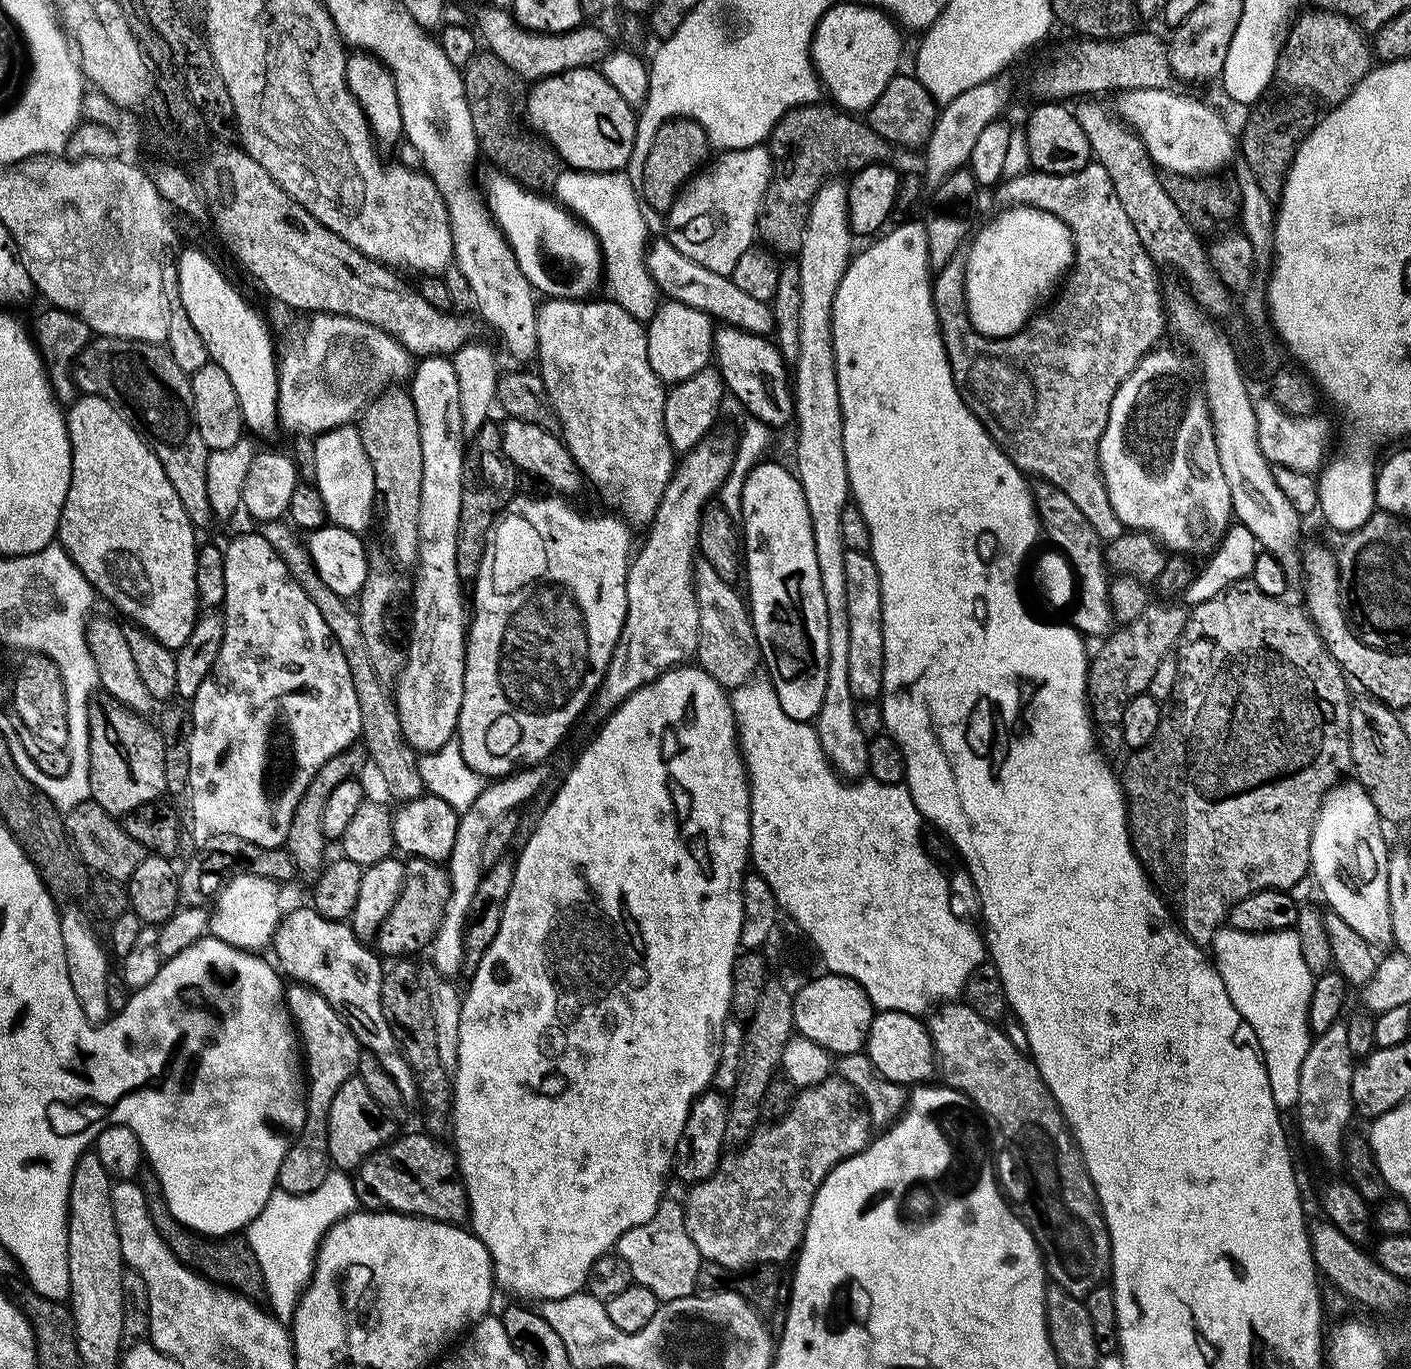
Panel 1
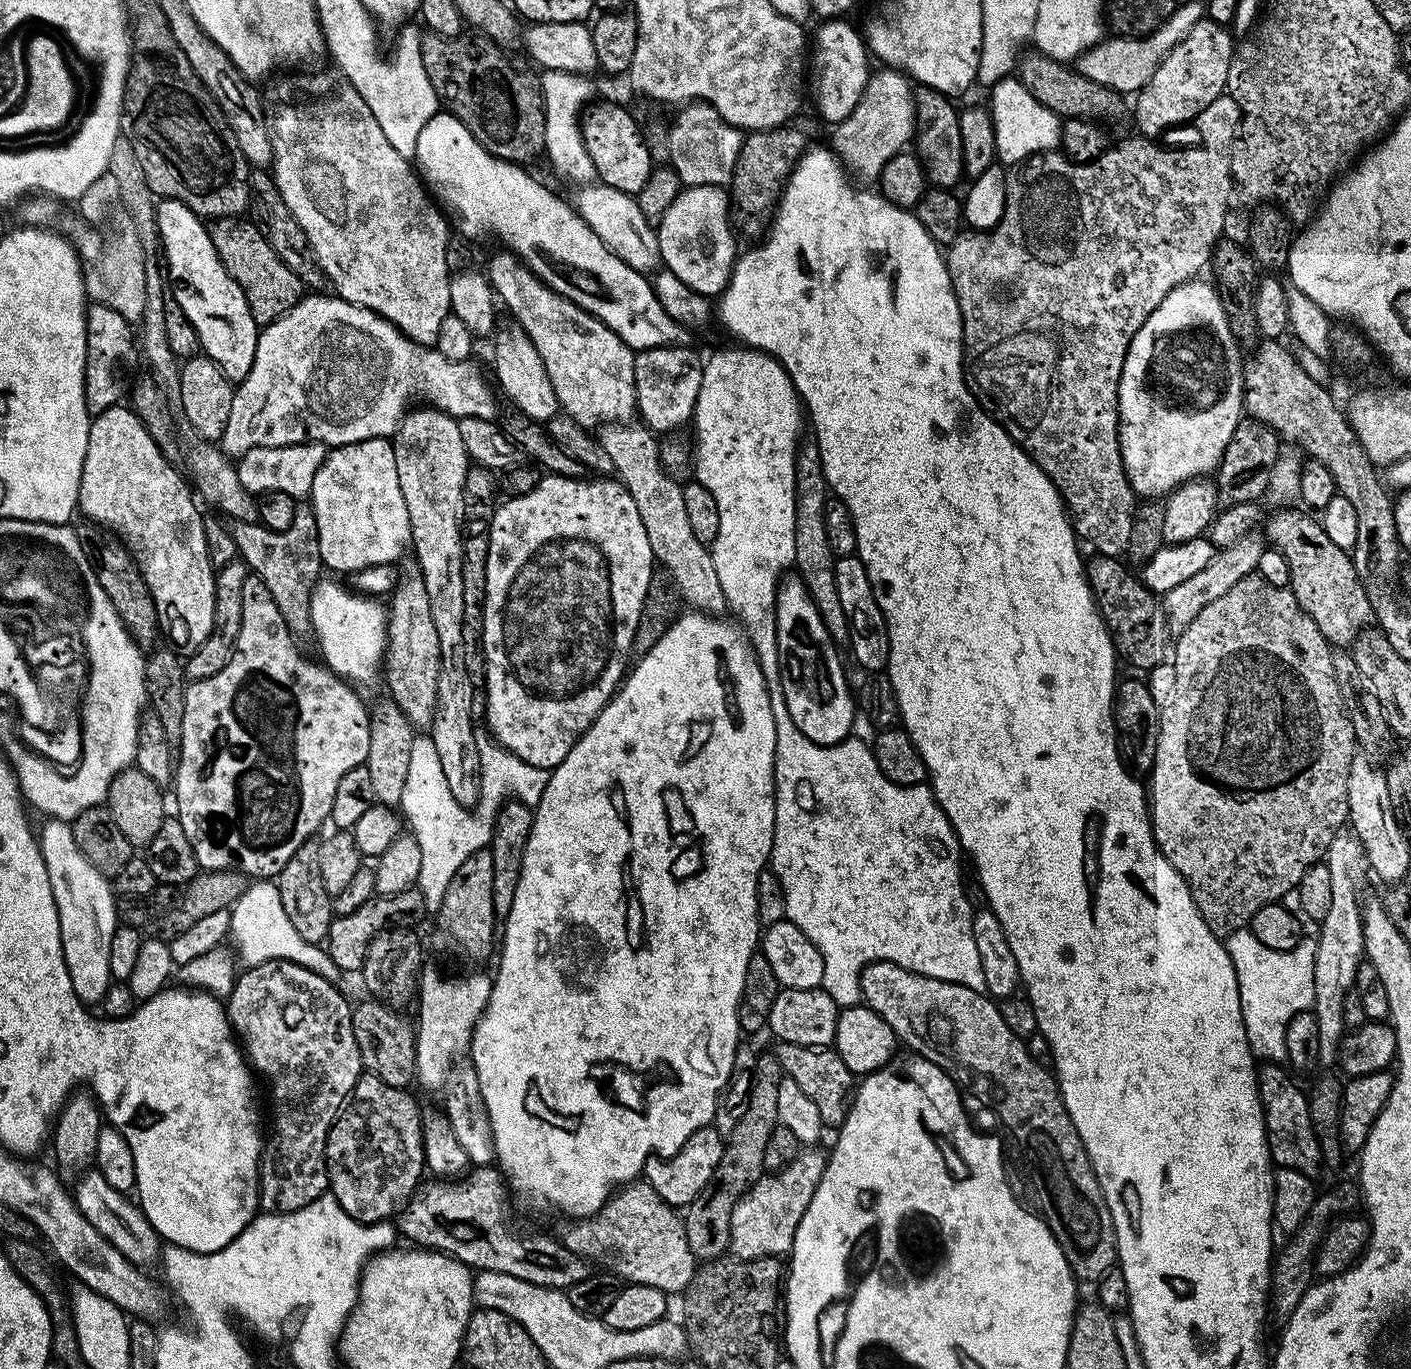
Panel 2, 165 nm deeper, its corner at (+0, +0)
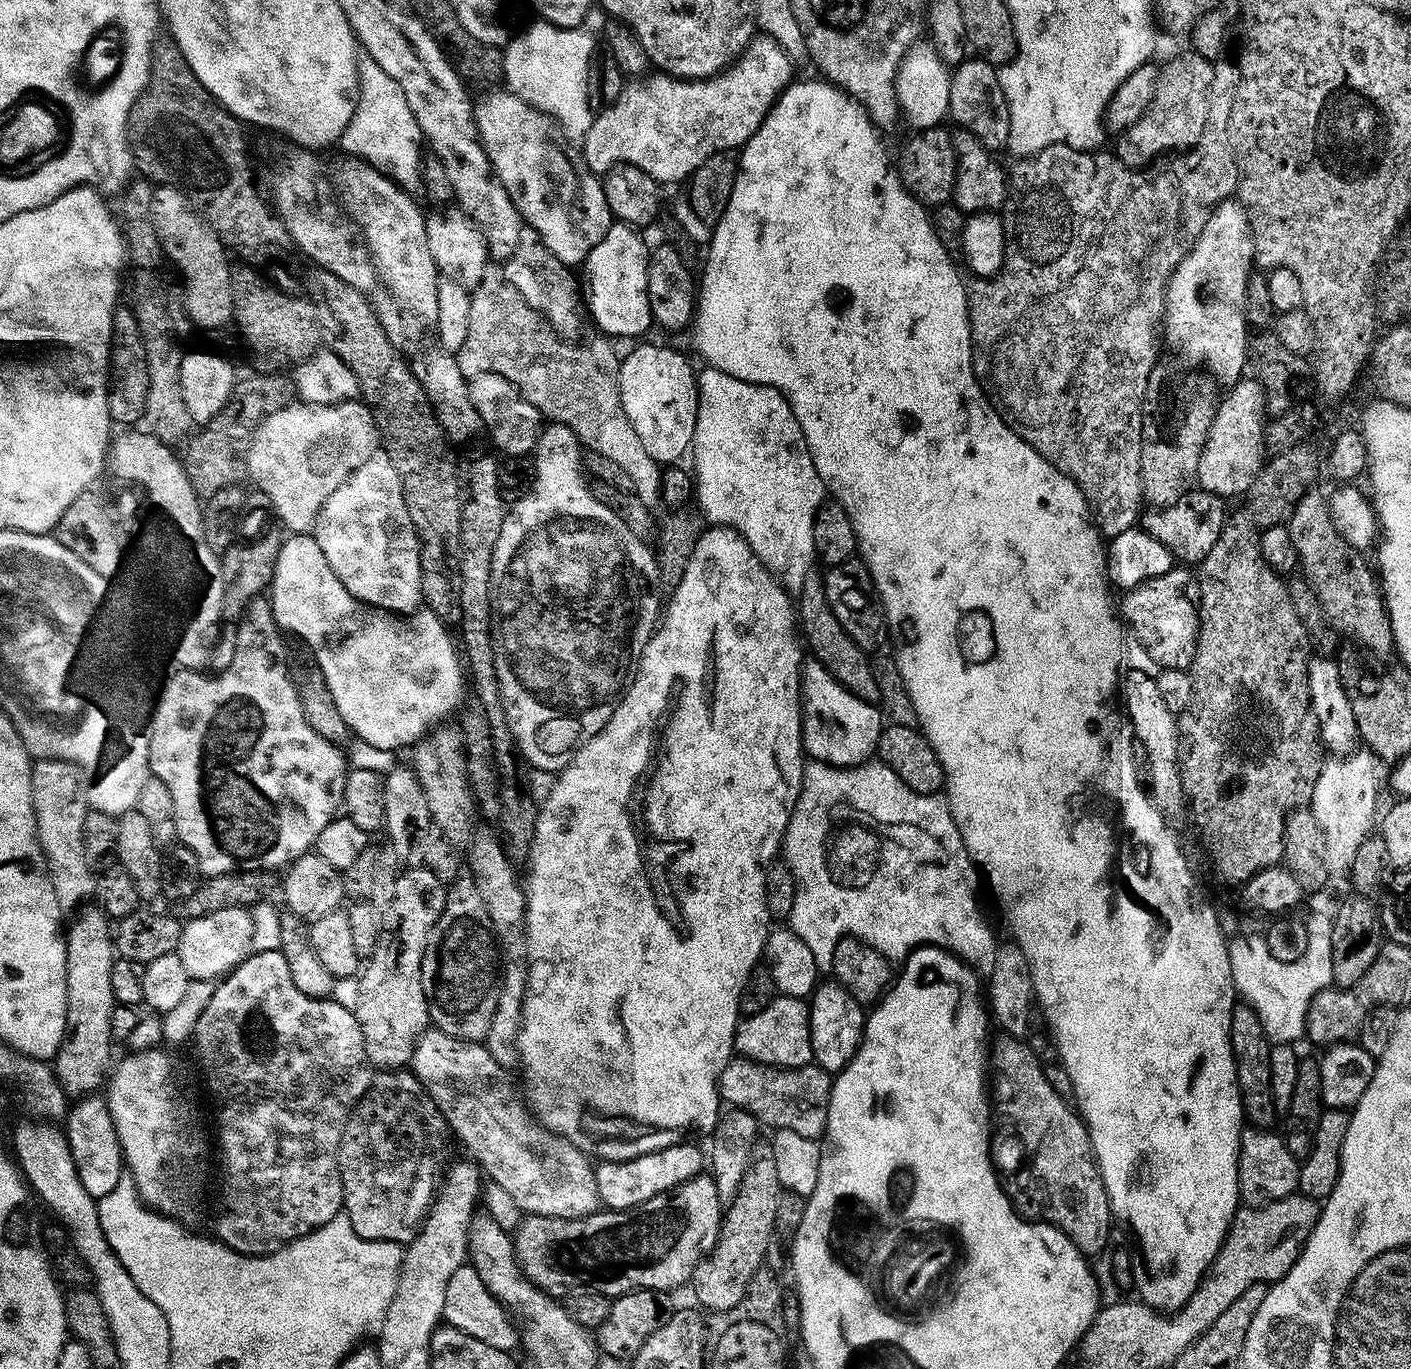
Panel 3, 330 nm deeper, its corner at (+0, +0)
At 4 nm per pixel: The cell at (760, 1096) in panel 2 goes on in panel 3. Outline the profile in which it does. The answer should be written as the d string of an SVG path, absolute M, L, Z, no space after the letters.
M771 1154L757 1155L745 1170L736 1196L723 1213L716 1243L692 1274L690 1284L696 1287L695 1303L701 1309L709 1308L713 1314L719 1314L738 1306L744 1299L752 1277L761 1271L765 1263L766 1246L774 1230L774 1214L781 1193L782 1185L774 1158Z

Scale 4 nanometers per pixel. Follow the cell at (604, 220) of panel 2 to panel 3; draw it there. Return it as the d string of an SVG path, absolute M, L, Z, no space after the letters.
M501 90L484 96L474 108L476 132L492 170L502 182L514 206L540 235L540 240L563 264L583 265L588 252L614 223L601 181L588 178L580 184L570 161L551 140L558 128L552 117L530 107L513 92Z

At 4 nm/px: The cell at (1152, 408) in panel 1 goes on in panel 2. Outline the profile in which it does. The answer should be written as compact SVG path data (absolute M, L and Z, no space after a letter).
M1193 278L1184 284L1179 284L1162 302L1158 302L1158 310L1142 322L1138 334L1128 347L1126 362L1122 366L1120 375L1120 385L1118 386L1118 406L1120 407L1120 453L1124 469L1128 475L1128 481L1132 491L1140 498L1164 498L1169 492L1179 488L1188 480L1198 480L1208 478L1216 472L1223 458L1223 452L1226 450L1227 443L1230 442L1231 435L1235 428L1245 415L1244 407L1244 363L1242 355L1240 356L1241 345L1238 343L1235 334L1228 325L1228 312L1224 309L1224 304L1220 300L1220 293L1215 283L1207 284L1204 278Z

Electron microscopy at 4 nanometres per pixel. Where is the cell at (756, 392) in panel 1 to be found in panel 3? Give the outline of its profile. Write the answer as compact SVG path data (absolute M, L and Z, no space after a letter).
M614 222L606 230L601 240L589 250L584 259L582 271L582 296L586 301L586 312L592 315L592 320L601 328L603 335L612 336L640 336L650 325L650 313L648 311L648 257L649 245L644 245L644 240L639 231L630 224Z

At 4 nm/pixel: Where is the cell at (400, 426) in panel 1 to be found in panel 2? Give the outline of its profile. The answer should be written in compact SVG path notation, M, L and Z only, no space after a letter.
M408 558L403 564L404 569L399 569L396 584L386 600L388 645L384 647L382 680L388 683L387 695L396 703L398 710L406 714L413 729L428 730L432 727L438 698L438 633L430 614L430 597L426 595L426 582L418 562L415 558Z

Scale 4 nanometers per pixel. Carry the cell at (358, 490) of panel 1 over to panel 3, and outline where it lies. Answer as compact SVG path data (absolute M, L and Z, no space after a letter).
M383 450L366 458L366 462L326 498L314 525L314 535L318 546L322 546L322 554L326 554L326 562L330 562L330 570L334 570L338 582L342 582L354 598L393 614L411 614L421 607L420 539L408 517L398 470L394 470Z

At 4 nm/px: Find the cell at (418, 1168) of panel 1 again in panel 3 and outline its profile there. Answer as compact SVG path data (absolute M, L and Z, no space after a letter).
M701 1174L692 1180L688 1180L684 1184L679 1184L676 1188L670 1189L662 1196L655 1196L646 1202L642 1202L636 1208L625 1208L623 1210L597 1210L588 1216L575 1217L572 1220L556 1217L542 1217L525 1215L520 1224L520 1229L514 1232L514 1247L516 1250L516 1259L519 1261L520 1270L523 1272L531 1284L535 1284L537 1288L544 1289L549 1294L560 1294L556 1292L564 1292L563 1294L575 1293L600 1293L609 1298L625 1296L627 1292L637 1292L640 1288L653 1288L659 1292L665 1290L673 1290L679 1284L687 1285L691 1281L692 1274L696 1270L696 1265L700 1263L702 1254L707 1253L712 1245L716 1243L720 1222L722 1219L722 1203L719 1198L718 1190L715 1189L711 1175Z

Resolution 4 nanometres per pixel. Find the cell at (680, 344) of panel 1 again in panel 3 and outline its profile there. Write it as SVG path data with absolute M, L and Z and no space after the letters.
M640 344L618 364L620 402L634 434L642 438L646 454L661 465L672 466L692 446L696 425L696 378L692 364L680 352L660 344Z

